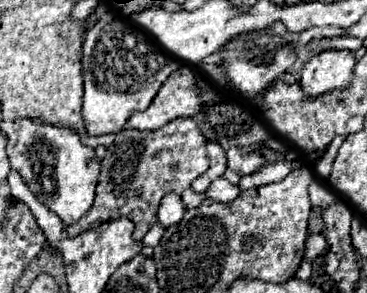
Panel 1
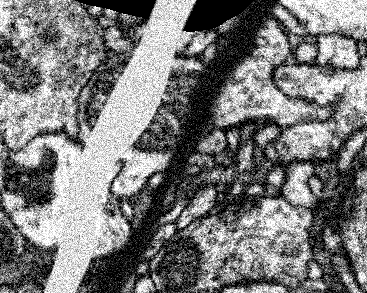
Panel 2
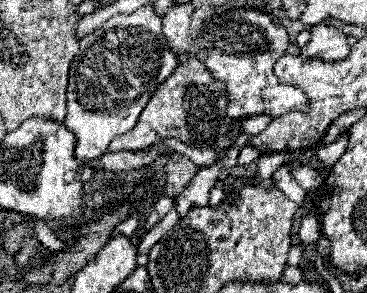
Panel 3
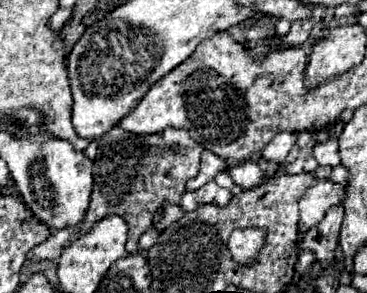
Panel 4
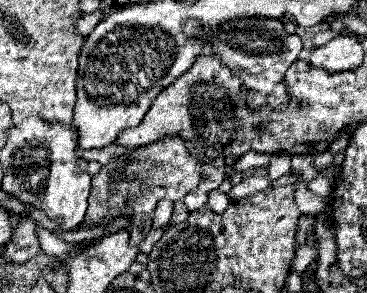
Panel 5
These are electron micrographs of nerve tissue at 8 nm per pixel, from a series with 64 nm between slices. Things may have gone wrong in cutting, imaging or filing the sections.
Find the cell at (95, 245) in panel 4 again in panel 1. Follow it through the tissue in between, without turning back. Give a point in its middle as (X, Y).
(91, 259)

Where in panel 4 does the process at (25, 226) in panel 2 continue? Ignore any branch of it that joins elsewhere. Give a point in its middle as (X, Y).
(57, 182)

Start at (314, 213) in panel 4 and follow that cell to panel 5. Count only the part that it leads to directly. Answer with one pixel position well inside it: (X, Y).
(310, 204)

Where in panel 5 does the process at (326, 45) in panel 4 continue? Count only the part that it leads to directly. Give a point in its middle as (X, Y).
(342, 53)

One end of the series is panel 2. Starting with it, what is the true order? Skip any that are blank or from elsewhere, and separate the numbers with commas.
2, 3, 5, 1, 4

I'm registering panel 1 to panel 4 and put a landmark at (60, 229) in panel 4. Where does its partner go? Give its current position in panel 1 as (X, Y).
(66, 228)

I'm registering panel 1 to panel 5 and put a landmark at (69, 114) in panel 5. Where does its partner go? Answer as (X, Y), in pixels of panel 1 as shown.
(77, 103)

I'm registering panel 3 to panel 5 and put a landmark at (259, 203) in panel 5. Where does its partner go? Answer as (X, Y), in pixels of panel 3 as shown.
(253, 200)

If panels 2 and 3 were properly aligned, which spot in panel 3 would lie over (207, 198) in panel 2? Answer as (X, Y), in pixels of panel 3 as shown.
(201, 189)

